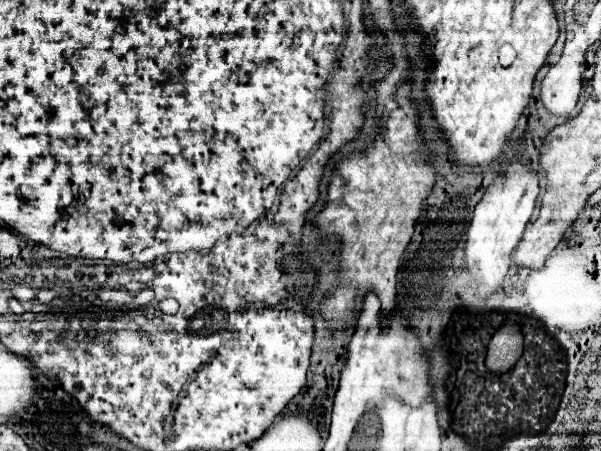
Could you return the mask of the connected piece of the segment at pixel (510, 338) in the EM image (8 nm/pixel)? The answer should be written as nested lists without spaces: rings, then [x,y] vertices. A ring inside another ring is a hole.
[[[506,323],[500,327],[488,343],[486,369],[490,373],[504,373],[514,367],[522,357],[522,333],[516,325]]]

